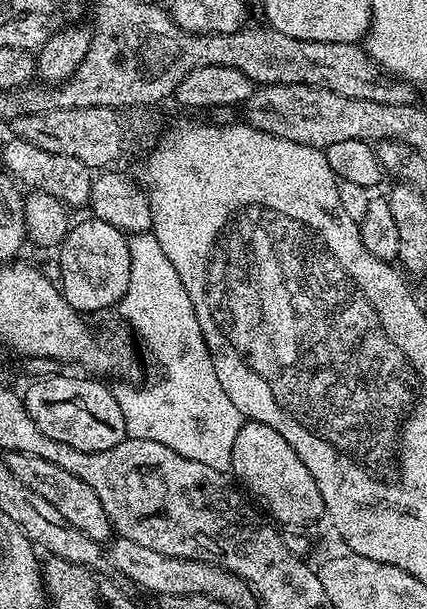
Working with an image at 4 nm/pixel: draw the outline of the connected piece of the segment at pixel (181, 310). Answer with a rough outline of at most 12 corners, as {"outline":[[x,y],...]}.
{"outline":[[139,233],[122,317],[162,378],[114,389],[126,436],[229,474],[244,418],[192,299]]}

